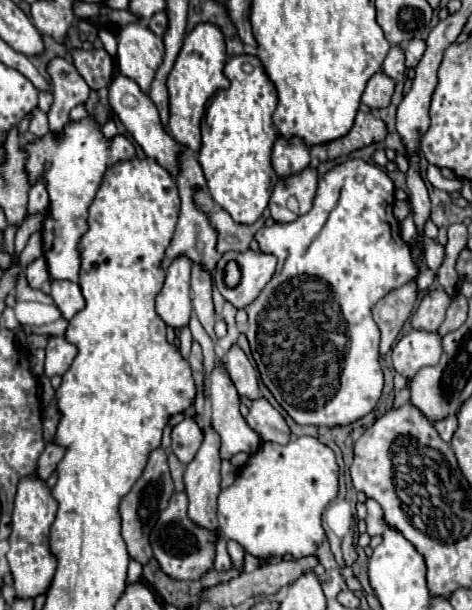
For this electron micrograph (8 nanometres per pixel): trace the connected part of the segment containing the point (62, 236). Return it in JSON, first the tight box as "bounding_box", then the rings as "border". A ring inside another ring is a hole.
{"bounding_box":[22,117,136,281],"border":[[[84,117],[82,121],[70,121],[58,137],[54,133],[46,133],[44,137],[22,143],[22,151],[28,153],[26,159],[26,177],[28,185],[44,183],[50,207],[42,223],[42,249],[50,271],[50,281],[78,281],[80,271],[80,255],[78,255],[78,241],[82,233],[88,229],[88,205],[92,203],[100,179],[104,171],[124,159],[132,159],[136,155],[134,145],[124,135],[114,135],[106,139],[102,133],[102,125],[94,117]],[[50,161],[50,169],[44,163]]]}

